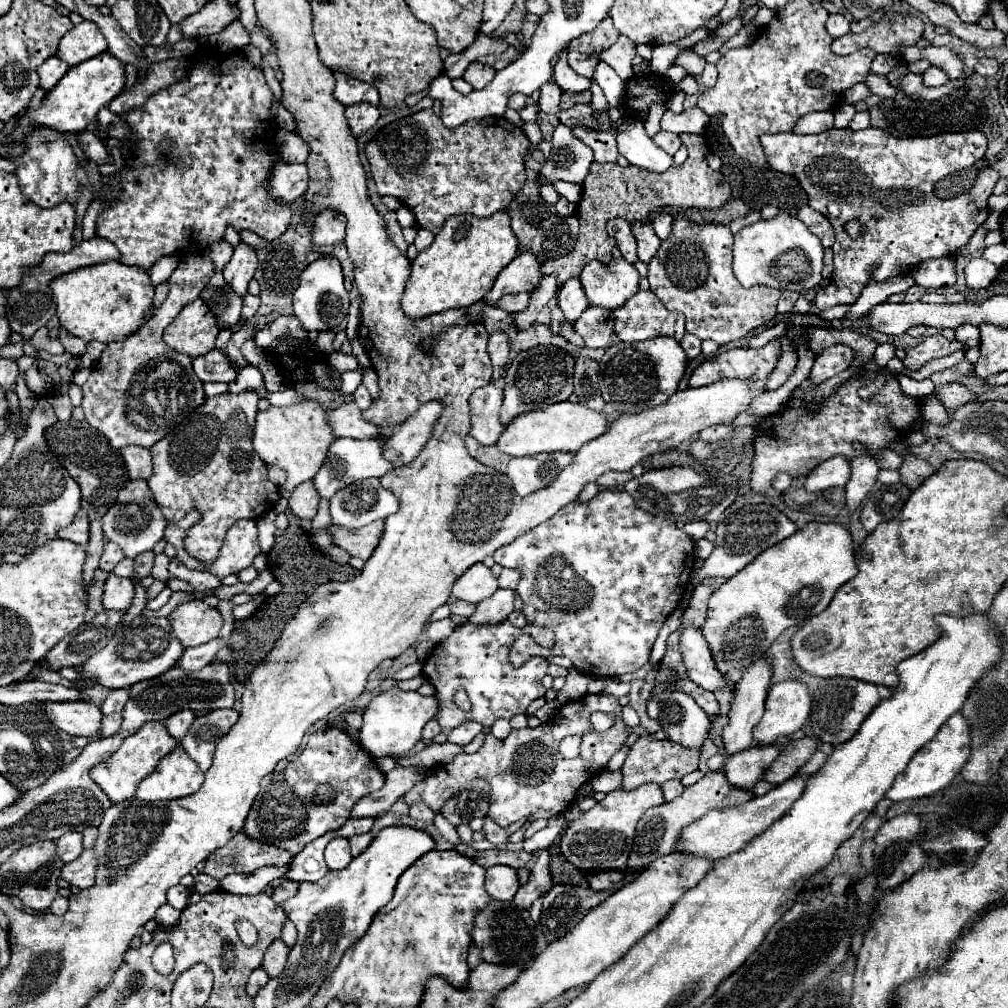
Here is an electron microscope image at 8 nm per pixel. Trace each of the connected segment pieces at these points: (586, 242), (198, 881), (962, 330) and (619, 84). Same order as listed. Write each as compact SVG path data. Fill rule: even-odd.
M683 133L681 141L689 149L689 157L683 165L669 167L663 173L647 171L635 165L621 167L617 163L593 163L591 171L587 173L587 179L583 181L583 197L577 205L577 217L581 223L579 237L575 249L563 257L555 259L551 263L545 263L543 271L559 275L559 285L571 277L579 277L583 267L593 261L607 261L611 259L611 249L615 247L615 241L607 235L605 223L613 217L627 217L631 223L635 219L649 219L649 213L659 211L663 205L667 207L701 207L701 209L717 209L723 203L731 199L731 187L725 181L725 177L719 171L713 171L707 161L707 147L703 145L703 137L695 133Z
M199 873L199 875L195 877L195 885L193 885L193 889L195 889L197 893L205 895L205 893L211 893L211 891L217 891L217 889L219 889L219 881L211 879L209 875L203 875L203 873Z
M963 323L955 329L955 337L965 343L965 347L979 347L979 327Z
M607 63L597 65L595 81L603 89L603 93L611 105L617 105L621 101L621 97L625 95L625 81Z

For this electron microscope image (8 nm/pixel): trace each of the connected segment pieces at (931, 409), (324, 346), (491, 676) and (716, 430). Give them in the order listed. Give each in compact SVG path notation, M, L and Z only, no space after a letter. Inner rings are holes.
M933 395L927 396L921 402L921 415L926 422L936 425L945 425L949 421L943 404Z
M333 331L319 333L319 337L317 337L317 345L319 345L319 349L321 349L325 355L333 353L333 339L335 339L335 333L333 333Z
M501 621L497 625L465 623L459 625L445 641L435 645L433 655L423 663L423 673L437 689L437 697L441 701L437 721L445 735L447 731L453 731L465 721L477 721L483 727L491 727L497 719L511 719L517 713L525 713L531 701L545 695L547 689L541 685L541 679L547 675L549 667L545 659L533 659L519 669L513 669L511 663L507 661L509 647L519 635L531 635L535 643L547 649L555 645L555 635L551 629L537 625L525 625L523 629L519 629L509 621ZM457 687L465 687L471 699L471 711L467 713L455 707L451 701Z
M719 425L719 427L709 427L709 429L703 429L699 433L699 439L707 441L707 443L713 443L713 441L721 441L721 439L727 439L731 433L731 427L729 425Z

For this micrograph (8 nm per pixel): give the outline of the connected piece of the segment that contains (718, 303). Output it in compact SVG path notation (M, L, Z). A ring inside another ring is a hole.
M675 217L671 235L661 241L659 251L649 261L647 275L651 291L663 305L669 311L685 315L687 333L693 333L699 339L713 339L719 345L737 341L773 321L781 297L779 289L767 285L745 289L733 275L731 249L733 233L727 225L695 225L691 219Z

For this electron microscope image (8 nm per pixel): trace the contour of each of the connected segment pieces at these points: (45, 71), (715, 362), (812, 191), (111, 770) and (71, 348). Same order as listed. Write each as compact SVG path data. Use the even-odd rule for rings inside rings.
M59 57L47 59L47 61L39 67L41 87L43 87L45 91L51 91L51 89L57 85L57 81L67 73L67 69L69 69L69 65L63 63Z
M779 339L769 341L761 349L731 349L705 359L691 375L689 387L711 385L723 377L753 379L755 395L767 391L767 377L779 363Z
M935 123L931 131L923 137L897 139L883 129L827 129L819 135L797 135L797 133L775 133L759 137L767 163L783 173L795 175L809 197L809 205L827 215L835 227L833 243L833 277L825 289L817 289L813 305L819 309L829 309L835 305L851 305L857 301L865 285L873 281L885 281L895 275L911 273L915 265L931 257L955 255L961 247L969 243L975 229L989 217L987 199L993 193L993 187L999 179L995 169L977 169L973 181L965 181L963 171L977 165L985 159L987 137L981 131L967 131L959 125L941 125ZM835 201L841 207L839 217L827 213L827 203ZM847 219L861 219L865 223L865 235L861 239L851 239L843 231Z
M145 723L135 735L129 735L105 763L95 765L89 775L107 793L107 797L113 803L121 803L135 795L139 781L143 781L147 775L151 775L155 771L157 763L161 761L161 757L165 757L175 745L177 745L177 741L167 733L163 723Z
M59 329L59 339L61 339L61 343L65 345L65 351L67 351L69 355L81 357L81 355L85 353L85 349L87 349L87 341L69 335L65 329Z

